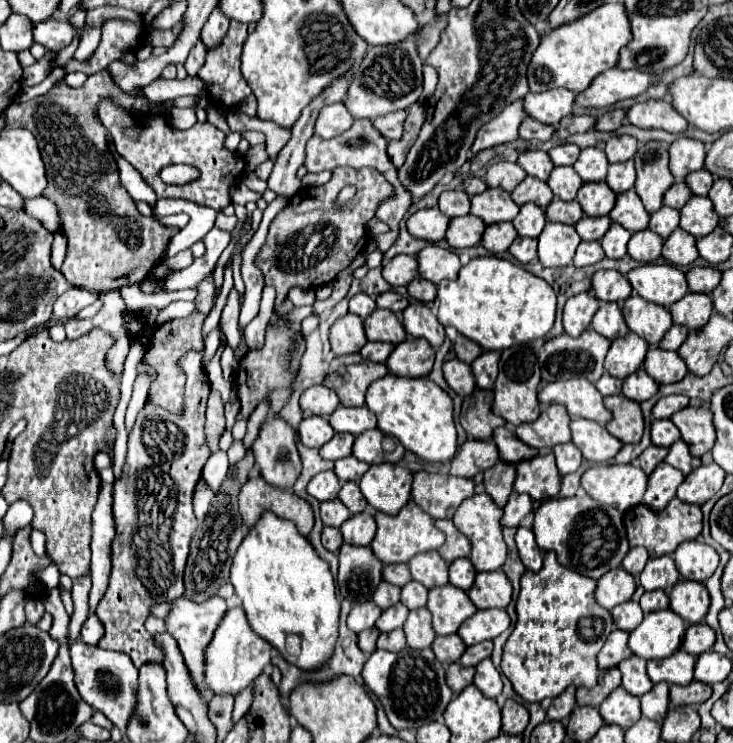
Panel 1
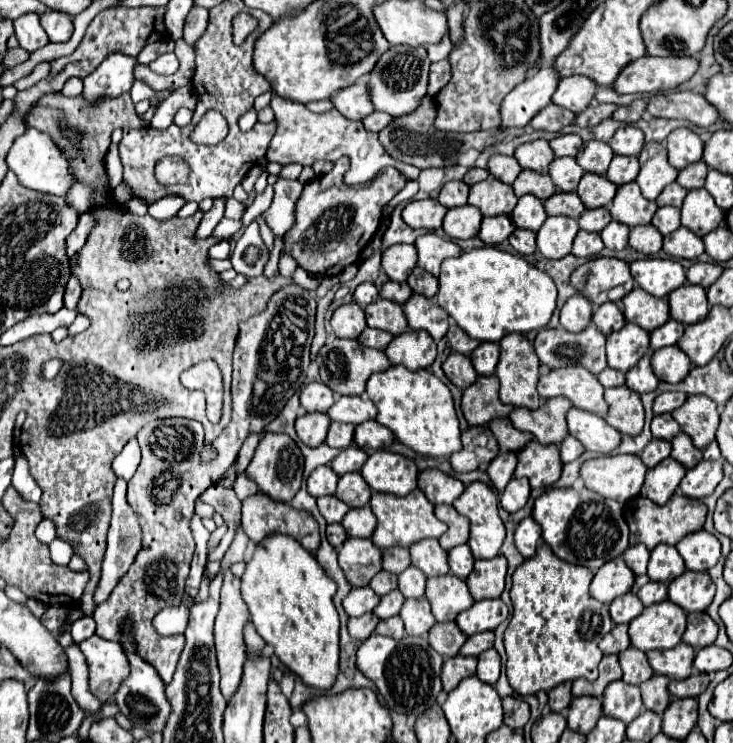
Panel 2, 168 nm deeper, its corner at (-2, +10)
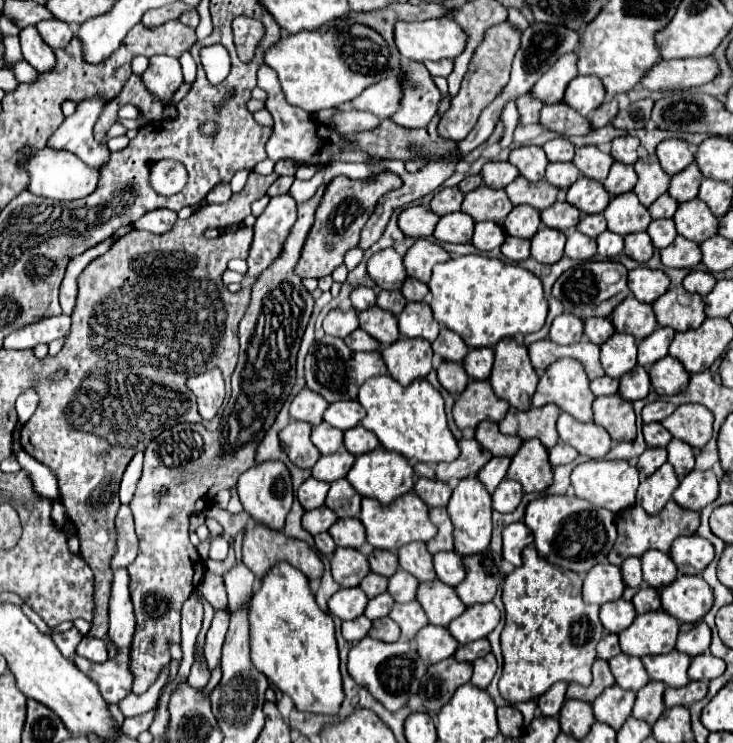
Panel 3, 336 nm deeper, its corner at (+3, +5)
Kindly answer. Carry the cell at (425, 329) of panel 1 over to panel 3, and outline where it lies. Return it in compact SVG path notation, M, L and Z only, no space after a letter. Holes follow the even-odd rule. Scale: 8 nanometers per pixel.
M407 303L403 313L399 315L399 331L405 337L423 337L433 343L439 335L439 323L433 319L433 311L427 303Z

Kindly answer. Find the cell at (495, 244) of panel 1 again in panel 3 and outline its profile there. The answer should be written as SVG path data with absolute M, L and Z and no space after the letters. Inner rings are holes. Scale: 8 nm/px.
M493 221L475 223L473 245L479 251L493 251L495 247L501 247L503 241L505 241L505 229L499 223L493 223Z

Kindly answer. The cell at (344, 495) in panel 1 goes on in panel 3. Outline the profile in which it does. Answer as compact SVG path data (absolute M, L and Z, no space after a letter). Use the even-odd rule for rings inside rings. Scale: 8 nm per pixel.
M339 479L331 483L325 505L335 511L339 517L359 517L361 513L361 495L353 491L347 479Z

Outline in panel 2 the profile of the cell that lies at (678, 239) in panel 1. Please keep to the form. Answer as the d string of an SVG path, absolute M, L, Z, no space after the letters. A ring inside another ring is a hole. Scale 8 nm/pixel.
M678 228L674 234L664 238L664 252L672 258L696 260L704 252L704 242L694 232Z

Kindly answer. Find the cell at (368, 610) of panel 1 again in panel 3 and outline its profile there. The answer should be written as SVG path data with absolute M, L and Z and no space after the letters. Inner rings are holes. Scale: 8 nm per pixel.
M339 589L331 599L329 599L329 611L331 615L337 615L339 619L353 619L359 617L365 607L367 607L367 595L359 589Z

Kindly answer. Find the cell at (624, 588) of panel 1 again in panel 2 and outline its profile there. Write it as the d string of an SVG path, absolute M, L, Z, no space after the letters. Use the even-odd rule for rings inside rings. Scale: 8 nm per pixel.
M614 558L596 572L590 584L590 594L600 602L610 604L614 598L630 592L632 584L634 584L632 570L626 566L622 558Z

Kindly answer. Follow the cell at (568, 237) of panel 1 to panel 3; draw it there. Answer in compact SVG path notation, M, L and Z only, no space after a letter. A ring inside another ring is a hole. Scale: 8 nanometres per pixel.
M543 227L531 239L531 257L537 259L539 263L553 265L563 257L563 247L565 247L565 233Z

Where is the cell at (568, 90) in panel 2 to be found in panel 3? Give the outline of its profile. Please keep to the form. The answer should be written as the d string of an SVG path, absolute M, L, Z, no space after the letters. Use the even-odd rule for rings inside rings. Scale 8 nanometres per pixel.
M575 77L565 89L563 103L573 107L579 115L589 117L603 103L603 97L605 97L605 89L599 79Z

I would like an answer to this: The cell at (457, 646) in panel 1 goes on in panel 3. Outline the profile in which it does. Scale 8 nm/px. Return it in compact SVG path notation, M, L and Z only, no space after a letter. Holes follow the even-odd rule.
M437 625L423 627L415 635L413 645L415 645L417 653L421 655L421 659L425 659L429 663L439 663L439 661L451 657L459 647L457 639L449 633L449 629L437 627Z

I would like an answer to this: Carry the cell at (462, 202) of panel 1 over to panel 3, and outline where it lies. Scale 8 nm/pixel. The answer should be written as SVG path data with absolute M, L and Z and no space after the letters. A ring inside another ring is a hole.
M457 187L451 189L441 189L439 193L435 193L435 197L431 199L431 209L437 215L447 215L447 213L455 213L459 211L463 201L463 193Z

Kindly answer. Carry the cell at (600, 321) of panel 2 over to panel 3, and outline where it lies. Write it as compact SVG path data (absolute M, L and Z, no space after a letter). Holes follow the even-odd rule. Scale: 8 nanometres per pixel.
M593 317L585 321L585 337L595 345L605 343L605 339L609 339L613 333L615 327L609 317Z

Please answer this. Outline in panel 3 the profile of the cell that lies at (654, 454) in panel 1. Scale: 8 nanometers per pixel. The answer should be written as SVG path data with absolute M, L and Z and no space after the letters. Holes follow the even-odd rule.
M645 449L645 453L639 457L637 469L641 477L651 475L657 467L661 467L667 461L667 449Z

